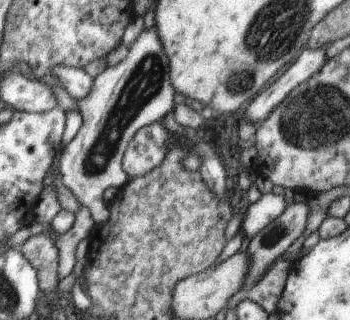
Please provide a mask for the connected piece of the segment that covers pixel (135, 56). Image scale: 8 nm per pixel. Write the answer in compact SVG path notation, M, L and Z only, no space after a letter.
M154 25L151 30L143 29L121 62L94 78L93 88L85 98L73 98L83 122L76 136L63 148L62 180L79 204L89 208L95 224L103 226L109 220L109 205L103 200L105 190L111 186L121 188L129 181L122 168L127 145L141 127L172 112L175 92L170 81L169 59Z

